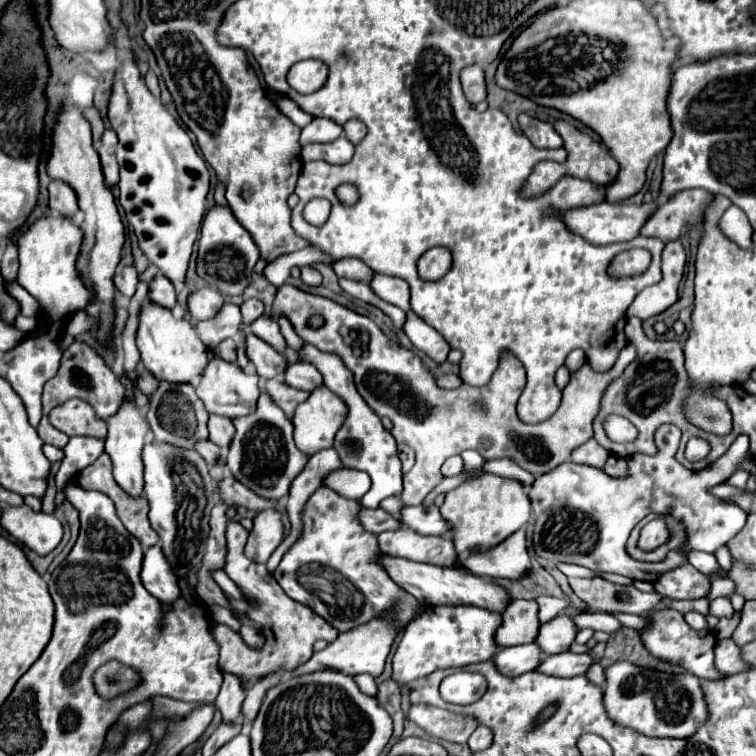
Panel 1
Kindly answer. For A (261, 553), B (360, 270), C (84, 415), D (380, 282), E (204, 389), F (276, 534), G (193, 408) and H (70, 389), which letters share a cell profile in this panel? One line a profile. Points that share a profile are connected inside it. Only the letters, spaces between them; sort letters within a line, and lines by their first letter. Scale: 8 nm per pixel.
A F
B
C
D
E
G
H

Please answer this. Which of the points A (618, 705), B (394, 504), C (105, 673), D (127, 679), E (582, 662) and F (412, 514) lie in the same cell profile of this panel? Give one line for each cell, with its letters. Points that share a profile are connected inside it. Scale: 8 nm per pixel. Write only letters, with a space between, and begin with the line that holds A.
A
B
C D
E
F

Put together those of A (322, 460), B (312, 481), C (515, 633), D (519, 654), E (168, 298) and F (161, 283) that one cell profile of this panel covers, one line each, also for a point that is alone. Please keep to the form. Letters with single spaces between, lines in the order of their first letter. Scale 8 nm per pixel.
A B
C
D
E F

